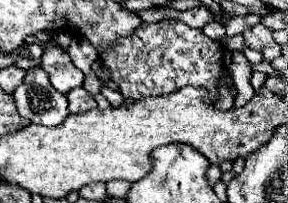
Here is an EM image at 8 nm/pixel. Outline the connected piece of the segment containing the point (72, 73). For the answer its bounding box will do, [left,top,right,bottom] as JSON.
[40,47,84,93]

